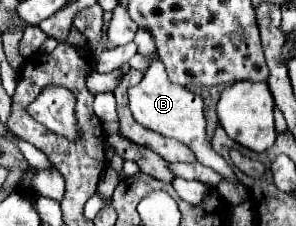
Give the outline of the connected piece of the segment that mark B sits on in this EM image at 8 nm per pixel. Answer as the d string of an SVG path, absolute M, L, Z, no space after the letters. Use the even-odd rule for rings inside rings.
M161 58L151 62L151 66L147 68L143 80L137 86L129 88L129 104L131 104L131 112L135 114L135 120L141 126L147 126L147 128L151 128L151 130L155 130L155 132L159 132L167 138L175 138L175 140L187 144L195 152L197 162L201 162L203 166L213 168L215 172L219 172L225 178L237 180L231 166L229 166L229 162L225 162L219 154L215 154L215 150L211 146L211 140L207 138L203 98L193 94L191 90L179 86L179 84L173 84L167 78L167 72L165 72L165 66L163 66Z

